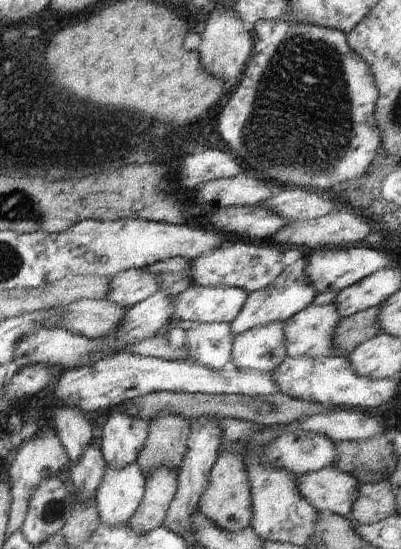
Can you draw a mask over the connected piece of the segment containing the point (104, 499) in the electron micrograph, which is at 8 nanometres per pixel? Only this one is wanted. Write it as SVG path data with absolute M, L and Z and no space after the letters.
M136 462L123 468L105 467L99 492L95 497L102 525L128 525L145 496L145 480Z

